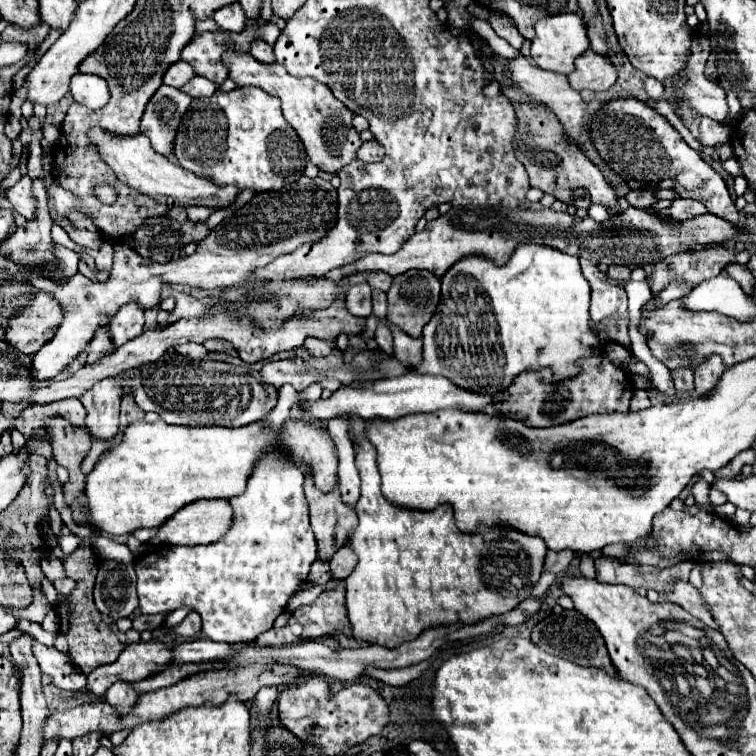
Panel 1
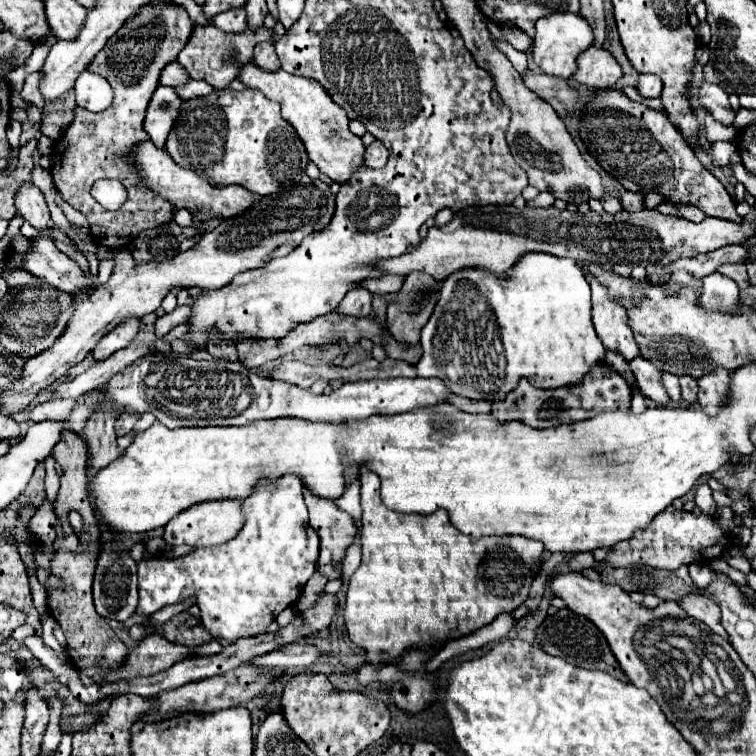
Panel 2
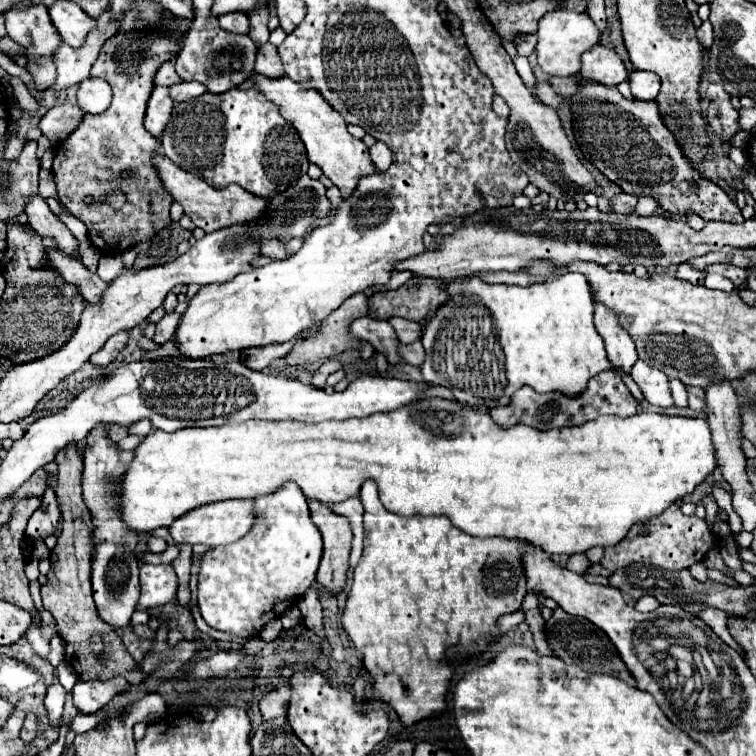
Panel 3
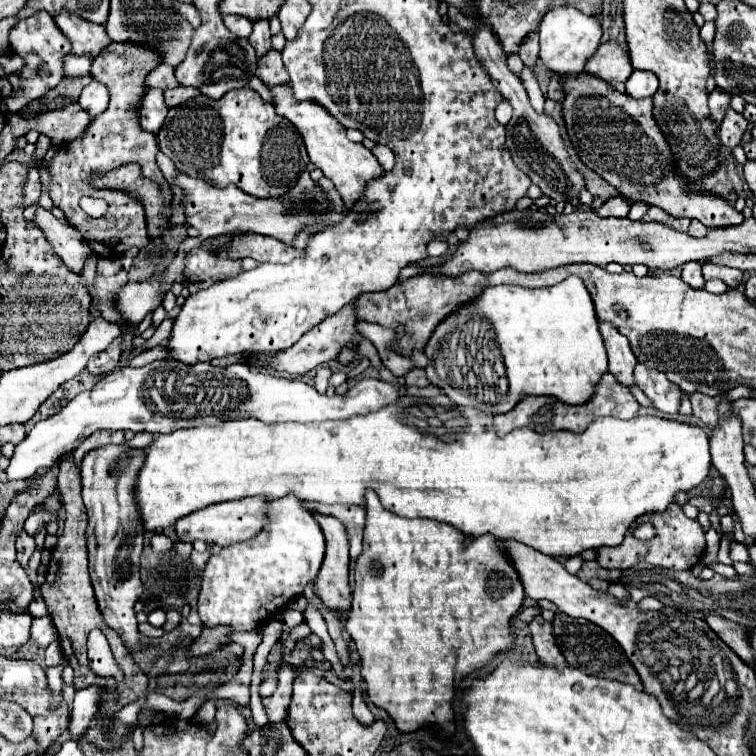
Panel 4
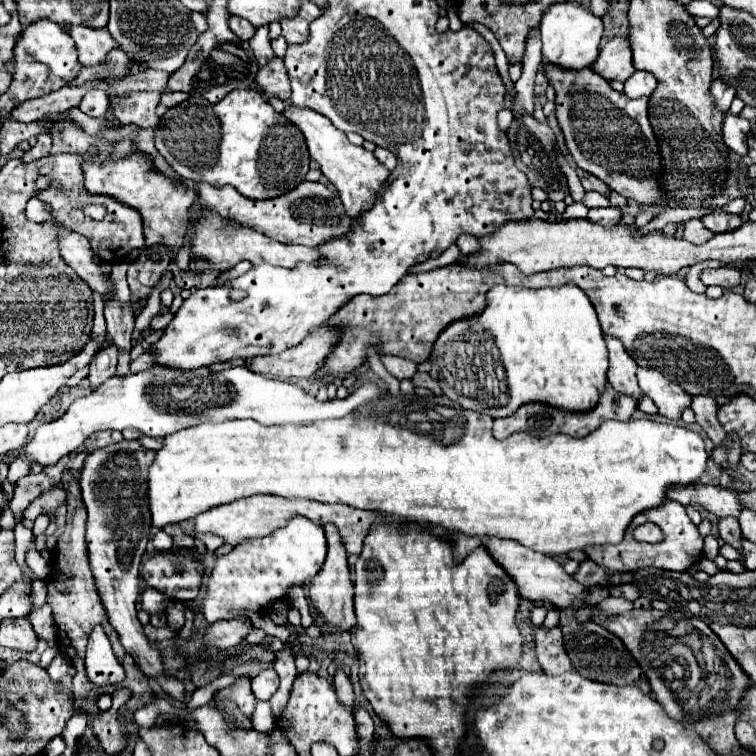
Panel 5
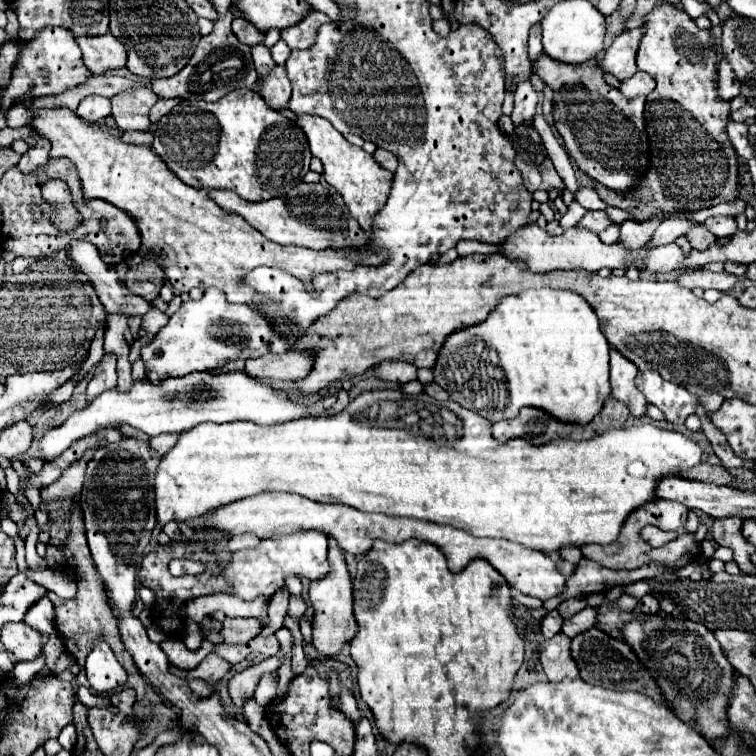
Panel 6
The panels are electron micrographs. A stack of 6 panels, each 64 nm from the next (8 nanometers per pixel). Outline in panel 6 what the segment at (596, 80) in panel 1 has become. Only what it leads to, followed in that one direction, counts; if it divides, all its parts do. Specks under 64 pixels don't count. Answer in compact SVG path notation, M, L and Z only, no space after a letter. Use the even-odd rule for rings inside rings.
M642 28L626 30L614 38L614 42L604 50L604 56L598 60L600 68L618 80L626 80L636 74L636 44L640 42Z

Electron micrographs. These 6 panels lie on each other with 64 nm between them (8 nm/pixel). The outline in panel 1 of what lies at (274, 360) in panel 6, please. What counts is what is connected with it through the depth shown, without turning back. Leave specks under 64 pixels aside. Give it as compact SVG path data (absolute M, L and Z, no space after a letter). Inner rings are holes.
M360 282L348 290L346 308L354 316L370 316L372 314L372 298L370 298L370 284Z

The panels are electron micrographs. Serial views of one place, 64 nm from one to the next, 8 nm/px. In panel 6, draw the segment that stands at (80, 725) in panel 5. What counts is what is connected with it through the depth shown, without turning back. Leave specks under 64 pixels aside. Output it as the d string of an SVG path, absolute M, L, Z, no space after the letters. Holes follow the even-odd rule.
M68 724L68 726L60 732L58 740L60 740L60 744L62 744L64 750L72 750L74 744L76 744L76 726L74 726L74 724Z

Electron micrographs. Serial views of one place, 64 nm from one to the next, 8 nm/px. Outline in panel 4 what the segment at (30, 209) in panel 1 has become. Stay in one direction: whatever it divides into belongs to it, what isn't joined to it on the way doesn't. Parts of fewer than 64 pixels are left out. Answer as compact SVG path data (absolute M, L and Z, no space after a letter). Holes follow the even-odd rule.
M40 204L36 206L36 216L32 222L36 228L40 228L44 232L44 236L48 238L48 242L52 244L56 254L62 258L62 262L70 270L80 272L86 256L92 252L88 242L84 240L84 236L78 230L70 228L64 220L54 218L52 212L42 208Z

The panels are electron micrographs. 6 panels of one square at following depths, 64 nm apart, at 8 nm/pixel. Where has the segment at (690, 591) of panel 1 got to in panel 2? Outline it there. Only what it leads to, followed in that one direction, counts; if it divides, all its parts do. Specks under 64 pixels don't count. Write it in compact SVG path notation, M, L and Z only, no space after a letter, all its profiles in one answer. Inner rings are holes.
M690 592L684 598L680 598L678 604L688 612L690 618L708 624L712 632L726 638L726 632L720 626L720 608L716 608L716 604L712 604L708 596L704 596L702 592Z

